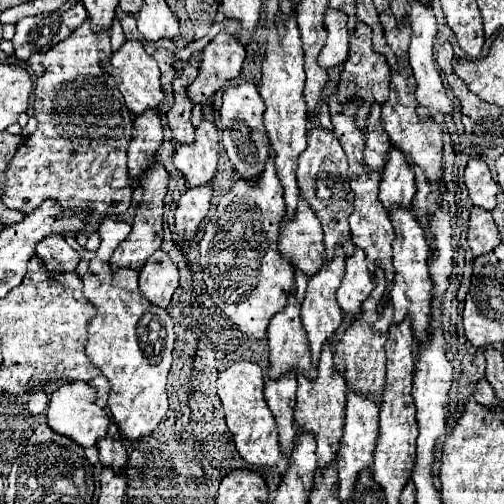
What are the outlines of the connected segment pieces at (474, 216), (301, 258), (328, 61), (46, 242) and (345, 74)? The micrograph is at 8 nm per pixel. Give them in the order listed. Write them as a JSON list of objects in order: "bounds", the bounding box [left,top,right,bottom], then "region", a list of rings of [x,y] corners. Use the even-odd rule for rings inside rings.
[{"bounds":[468,208,500,256],"region":[[[472,208],[468,224],[468,246],[474,256],[492,252],[500,244],[500,234],[492,220],[492,214],[484,208]]]},{"bounds":[278,196,324,276],"region":[[[300,196],[298,208],[292,218],[284,216],[278,224],[280,238],[278,246],[284,252],[284,258],[300,268],[306,276],[312,276],[322,264],[324,244],[322,244],[322,226],[310,204]]]},{"bounds":[318,8,348,68],"region":[[[326,8],[324,30],[326,30],[326,42],[318,54],[318,64],[322,68],[332,68],[332,66],[346,62],[346,58],[348,58],[346,14],[342,10]]]},{"bounds":[36,234,80,272],"region":[[[50,234],[44,240],[40,240],[36,244],[36,254],[44,260],[44,264],[52,272],[76,270],[76,264],[80,262],[78,252],[58,234]]]},{"bounds":[340,22,390,104],"region":[[[356,22],[356,48],[350,50],[350,58],[344,64],[340,80],[344,80],[344,92],[364,102],[382,104],[388,98],[390,66],[382,54],[372,50],[372,30],[364,22]]]}]

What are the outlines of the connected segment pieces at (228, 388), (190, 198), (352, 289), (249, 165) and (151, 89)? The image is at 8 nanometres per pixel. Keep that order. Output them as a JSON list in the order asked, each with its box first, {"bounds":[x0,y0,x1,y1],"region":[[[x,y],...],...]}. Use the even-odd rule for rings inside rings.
[{"bounds":[216,362,282,466],"region":[[[236,362],[230,368],[226,368],[220,378],[216,380],[216,390],[222,392],[218,394],[224,414],[226,414],[226,424],[232,432],[234,444],[240,452],[240,456],[258,466],[276,466],[282,450],[278,444],[278,430],[276,430],[276,420],[264,400],[264,372],[258,364],[254,362]]]},{"bounds":[176,186,212,238],"region":[[[190,186],[186,192],[182,192],[182,198],[176,206],[176,228],[184,238],[190,238],[196,234],[200,222],[204,220],[212,200],[212,186]]]},{"bounds":[336,248,374,318],"region":[[[354,248],[354,254],[346,258],[346,272],[336,292],[342,312],[354,318],[360,312],[360,304],[370,296],[372,288],[374,284],[372,284],[372,274],[366,264],[366,254],[362,248]]]},{"bounds":[220,82,270,180],"region":[[[242,82],[236,86],[228,86],[224,90],[222,108],[220,108],[222,144],[234,166],[234,172],[238,176],[244,176],[246,180],[256,180],[256,176],[260,174],[260,168],[264,168],[264,160],[270,154],[270,142],[268,142],[262,114],[264,114],[264,102],[254,82]]]},{"bounds":[102,40,164,114],"region":[[[126,40],[116,52],[112,52],[110,60],[106,60],[102,64],[104,70],[108,70],[114,80],[118,82],[118,88],[130,108],[130,112],[134,114],[142,114],[148,108],[158,108],[164,102],[164,94],[162,94],[162,86],[160,86],[160,70],[156,60],[146,52],[144,44],[138,40]]]}]

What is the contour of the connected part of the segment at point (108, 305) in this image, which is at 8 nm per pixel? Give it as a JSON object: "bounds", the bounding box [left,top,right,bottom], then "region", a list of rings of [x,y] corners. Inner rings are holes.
{"bounds":[82,218,174,440],"region":[[[106,218],[98,226],[100,246],[96,250],[96,256],[88,264],[88,272],[82,276],[84,282],[84,296],[96,306],[96,316],[88,324],[88,344],[86,354],[88,358],[102,370],[104,376],[110,378],[110,394],[108,394],[108,408],[120,428],[120,432],[128,440],[142,438],[146,434],[152,434],[158,422],[164,418],[168,410],[168,396],[166,396],[166,376],[172,366],[172,346],[174,346],[174,322],[170,314],[148,302],[140,290],[138,290],[138,272],[132,268],[110,268],[110,256],[116,250],[116,246],[130,234],[131,226],[122,220]]]}

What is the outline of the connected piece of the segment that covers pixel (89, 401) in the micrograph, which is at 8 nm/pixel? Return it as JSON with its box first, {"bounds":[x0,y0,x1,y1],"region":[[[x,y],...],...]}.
{"bounds":[46,382,110,448],"region":[[[70,382],[70,384],[58,386],[52,392],[48,408],[46,408],[48,426],[54,432],[58,432],[58,434],[62,434],[66,438],[72,438],[82,448],[94,446],[100,438],[106,436],[106,430],[108,430],[108,424],[110,424],[110,418],[108,418],[106,410],[96,406],[94,400],[96,400],[96,392],[86,382]]]}

